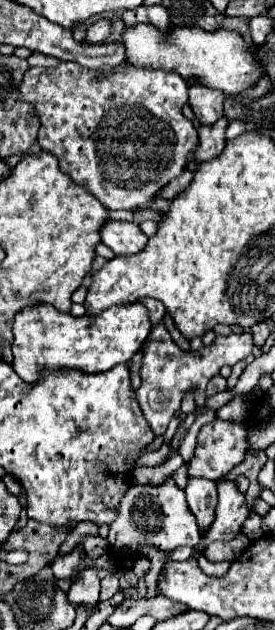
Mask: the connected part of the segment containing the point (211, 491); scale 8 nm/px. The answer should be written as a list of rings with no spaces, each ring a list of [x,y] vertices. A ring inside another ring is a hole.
[[[189,478],[189,484],[185,488],[187,506],[191,514],[197,518],[197,526],[201,532],[207,532],[215,518],[217,508],[217,484],[213,480],[203,478]]]

